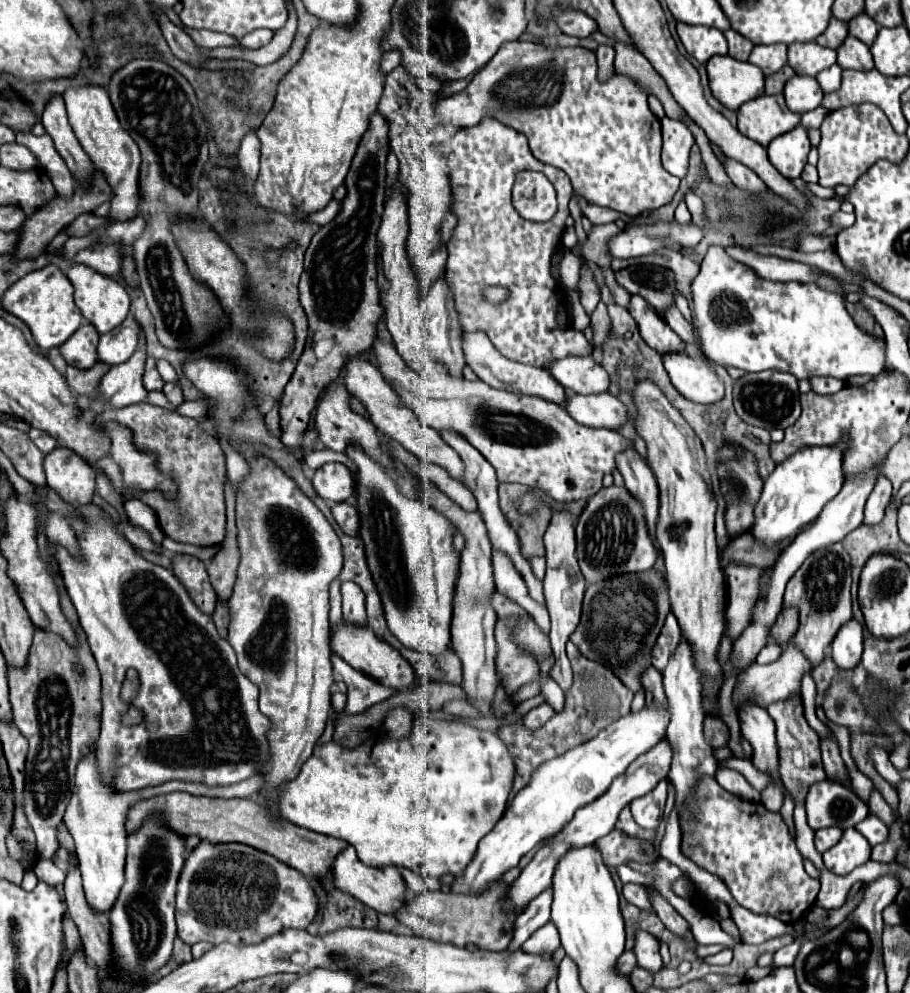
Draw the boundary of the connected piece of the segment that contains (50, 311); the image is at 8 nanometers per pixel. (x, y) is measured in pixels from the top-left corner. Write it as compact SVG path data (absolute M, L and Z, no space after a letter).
M46 265L44 269L32 271L18 279L14 285L6 289L2 305L8 313L16 315L30 327L34 341L44 351L62 345L82 325L82 313L74 303L74 287L56 265Z

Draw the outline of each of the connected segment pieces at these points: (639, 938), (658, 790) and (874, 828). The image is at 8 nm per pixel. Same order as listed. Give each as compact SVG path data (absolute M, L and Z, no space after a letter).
M642 929L634 931L634 955L638 959L638 965L648 971L660 971L662 959L658 953L658 939Z
M662 779L648 795L638 797L630 803L630 809L634 813L634 821L644 829L656 831L662 821L666 797L668 797L668 781Z
M870 813L864 821L860 821L860 823L856 825L856 829L858 829L872 845L878 845L878 843L886 841L886 837L888 837L888 827L886 827L886 823L884 823L878 815L874 815L874 813Z

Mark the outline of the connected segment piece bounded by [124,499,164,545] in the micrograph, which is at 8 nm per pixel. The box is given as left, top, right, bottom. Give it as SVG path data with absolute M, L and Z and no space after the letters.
M126 499L124 509L126 509L126 515L128 515L130 521L134 521L136 525L140 525L142 529L146 529L152 535L154 543L158 543L158 545L162 543L164 533L162 533L160 525L158 525L158 519L156 519L156 515L154 515L154 511L150 507L146 507L138 499Z

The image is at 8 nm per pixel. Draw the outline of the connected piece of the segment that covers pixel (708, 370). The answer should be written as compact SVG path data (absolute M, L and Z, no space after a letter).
M670 355L670 359L664 359L664 369L684 399L698 405L714 405L724 399L724 383L704 359Z

